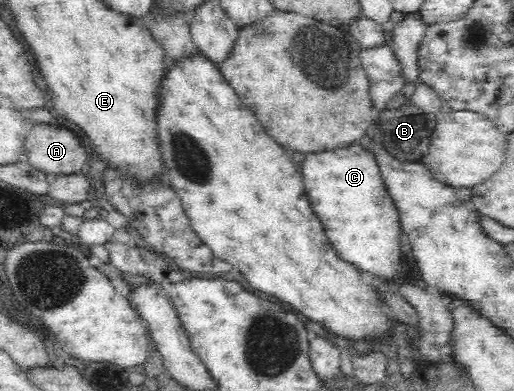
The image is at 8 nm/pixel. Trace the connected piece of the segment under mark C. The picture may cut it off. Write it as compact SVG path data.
M356 142L345 147L303 154L304 158L300 162L298 172L304 180L304 188L306 188L306 196L310 200L310 206L312 206L314 214L318 216L318 220L322 222L324 232L328 236L328 242L332 244L336 254L342 260L350 262L367 277L376 276L383 280L392 281L403 268L402 252L399 245L401 220L398 209L386 190L373 150Z

